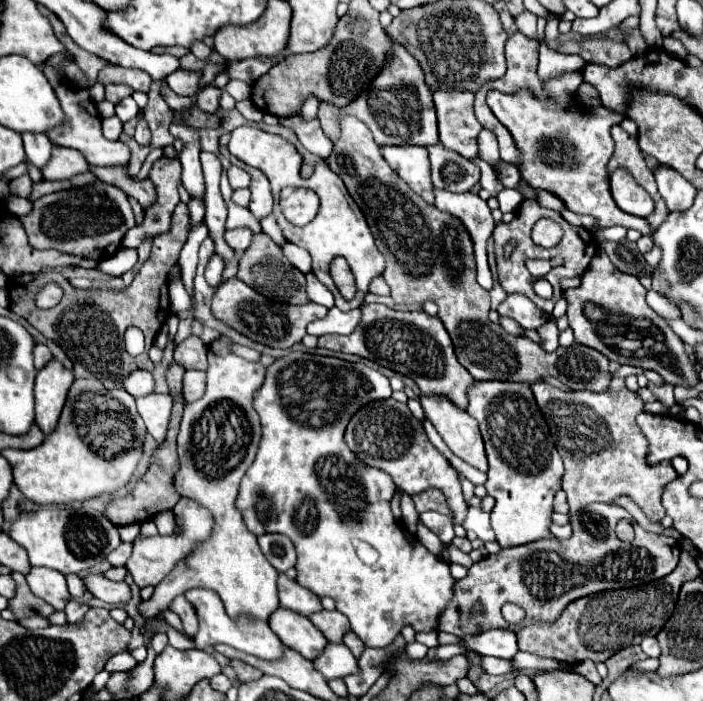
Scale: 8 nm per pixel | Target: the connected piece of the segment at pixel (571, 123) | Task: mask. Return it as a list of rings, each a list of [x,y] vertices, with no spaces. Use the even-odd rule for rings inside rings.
[[[489,91],[489,107],[495,111],[497,119],[511,131],[515,145],[523,155],[519,163],[521,177],[531,187],[555,193],[573,213],[595,217],[597,225],[591,231],[621,225],[625,229],[637,229],[641,235],[649,237],[655,233],[647,219],[621,211],[613,203],[613,197],[609,193],[607,161],[613,155],[613,139],[609,131],[613,125],[621,123],[621,113],[607,111],[605,107],[581,109],[577,101],[571,109],[559,111],[551,103],[543,105],[529,91],[519,91],[515,95]]]

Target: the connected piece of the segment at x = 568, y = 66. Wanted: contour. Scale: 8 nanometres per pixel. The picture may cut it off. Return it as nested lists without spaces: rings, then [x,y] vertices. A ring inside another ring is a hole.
[[[541,43],[541,51],[539,51],[539,77],[541,81],[549,81],[555,77],[561,77],[563,73],[571,73],[571,71],[581,71],[581,67],[585,65],[585,61],[579,55],[567,55],[567,53],[559,53],[559,51],[551,51],[545,43]]]

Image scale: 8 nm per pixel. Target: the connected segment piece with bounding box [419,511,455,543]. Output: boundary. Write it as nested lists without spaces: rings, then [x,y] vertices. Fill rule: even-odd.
[[[427,511],[427,513],[421,513],[419,519],[421,519],[423,525],[427,525],[443,543],[451,543],[451,539],[455,537],[451,517],[441,515],[441,513],[435,513],[435,511]]]

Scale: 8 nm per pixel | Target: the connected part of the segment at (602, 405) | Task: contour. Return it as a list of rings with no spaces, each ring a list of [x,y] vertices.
[[[611,379],[611,385],[601,393],[561,391],[543,381],[533,383],[531,391],[541,413],[547,415],[545,421],[565,465],[563,491],[569,499],[569,515],[575,515],[589,503],[615,503],[617,497],[625,495],[633,499],[649,519],[661,521],[665,517],[661,491],[679,475],[671,461],[657,465],[647,463],[649,443],[635,423],[635,417],[643,411],[643,401],[625,387],[623,379]]]

